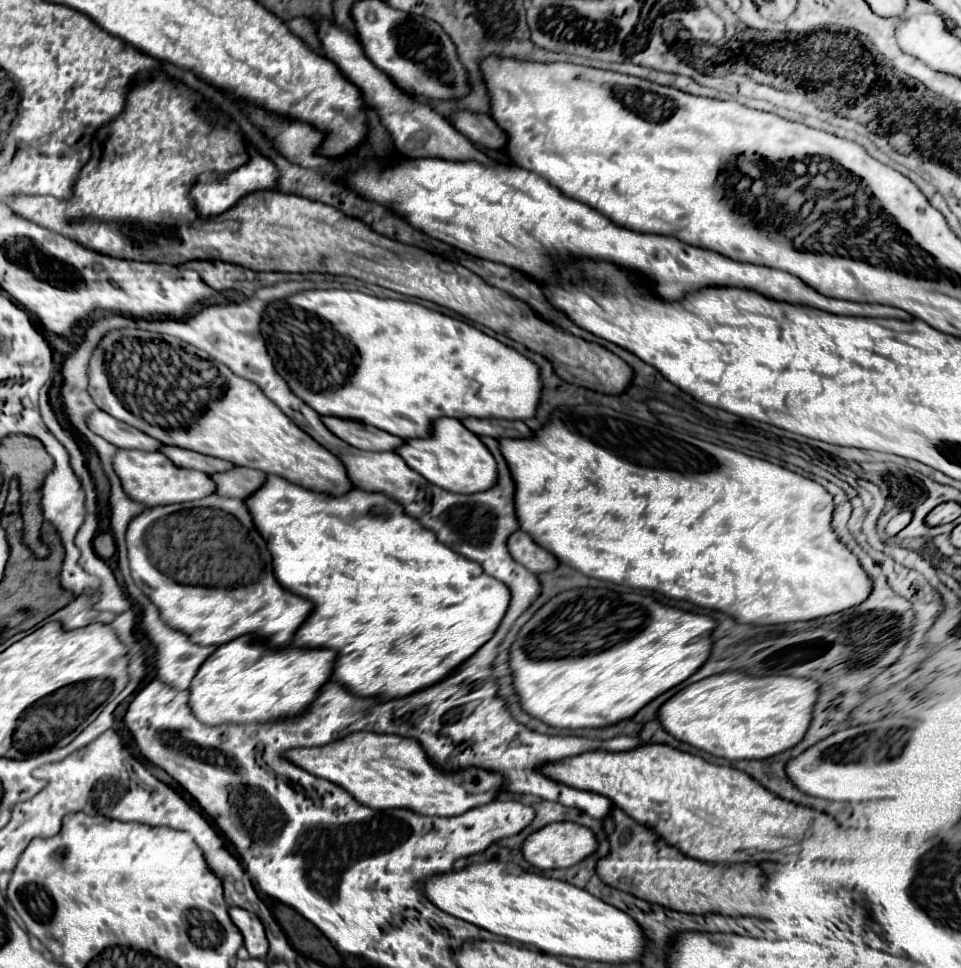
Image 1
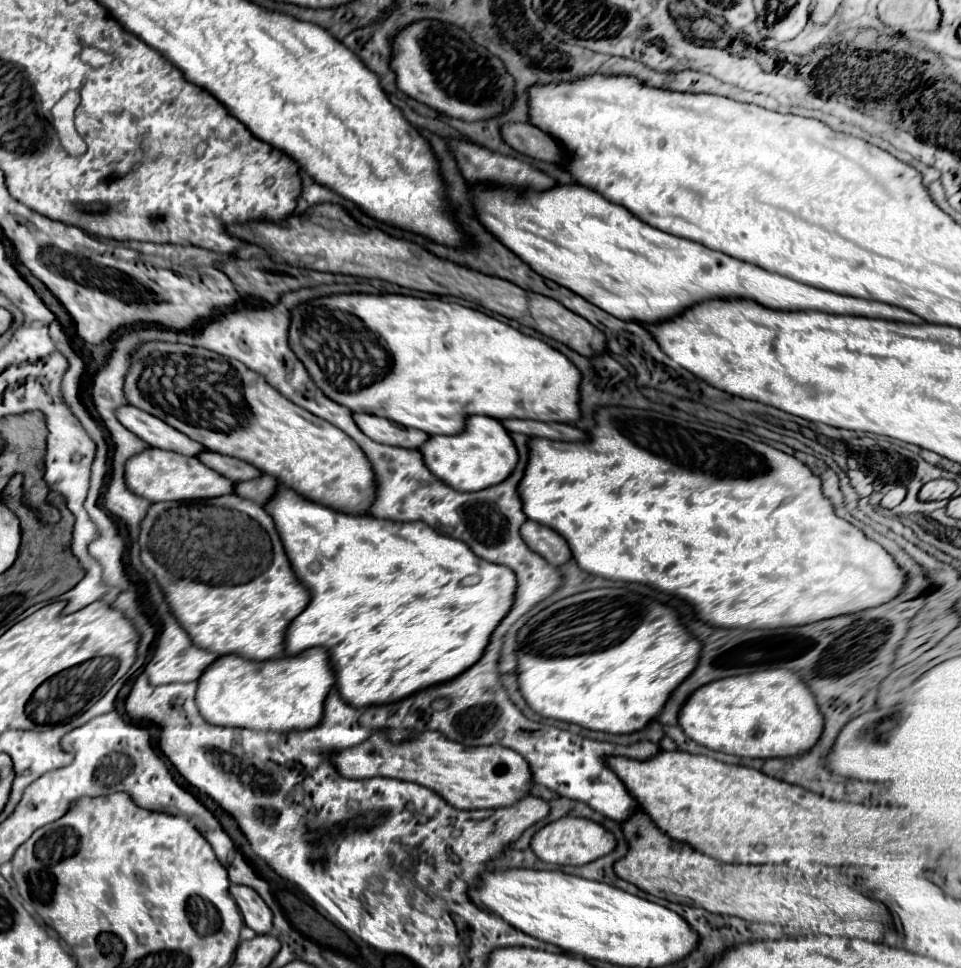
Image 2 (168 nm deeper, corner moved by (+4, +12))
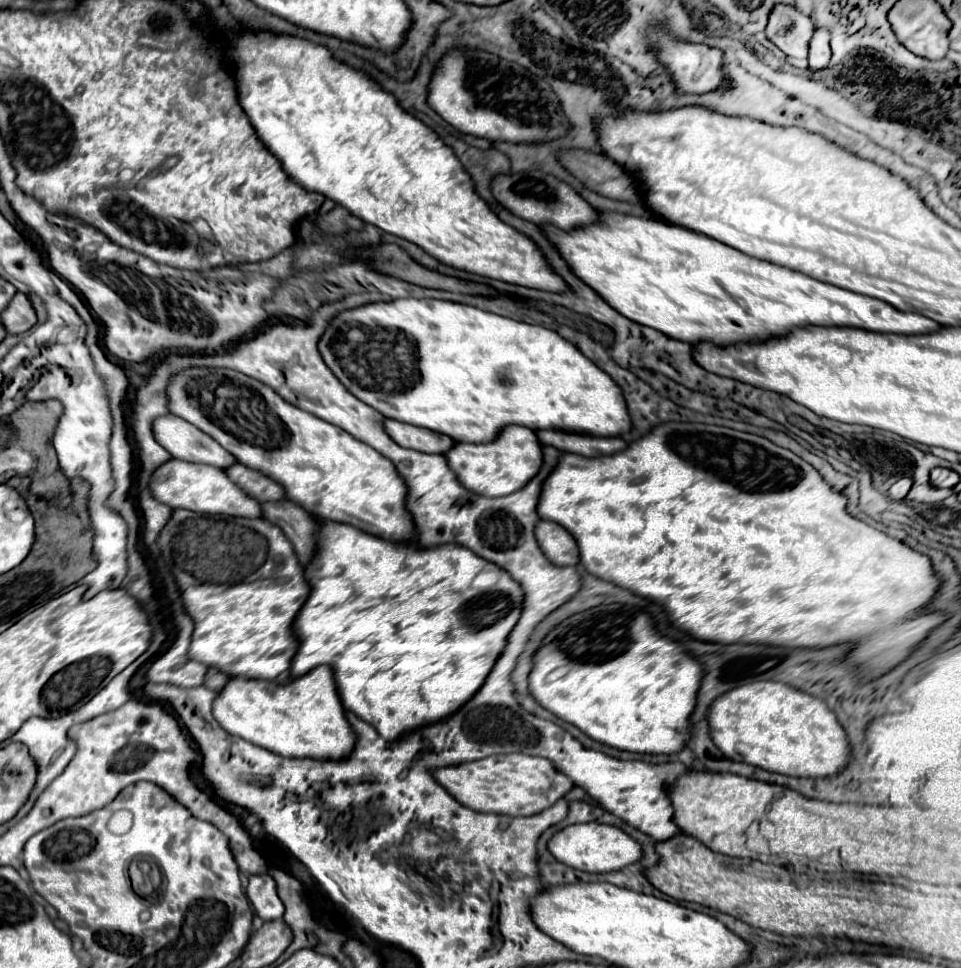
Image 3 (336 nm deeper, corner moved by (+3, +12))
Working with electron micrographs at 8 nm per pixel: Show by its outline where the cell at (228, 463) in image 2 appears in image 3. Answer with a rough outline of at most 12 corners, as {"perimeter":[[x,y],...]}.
{"perimeter":[[241,463],[225,471],[259,503],[285,501],[273,479]]}

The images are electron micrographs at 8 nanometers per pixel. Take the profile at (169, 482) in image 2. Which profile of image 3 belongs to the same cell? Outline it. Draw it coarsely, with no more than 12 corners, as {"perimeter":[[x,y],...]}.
{"perimeter":[[179,459],[157,469],[157,501],[205,515],[261,519],[227,473]]}

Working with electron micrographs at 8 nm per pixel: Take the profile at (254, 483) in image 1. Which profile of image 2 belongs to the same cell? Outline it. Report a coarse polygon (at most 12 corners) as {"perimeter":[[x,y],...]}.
{"perimeter":[[264,473],[250,483],[234,483],[234,493],[264,505],[278,481]]}

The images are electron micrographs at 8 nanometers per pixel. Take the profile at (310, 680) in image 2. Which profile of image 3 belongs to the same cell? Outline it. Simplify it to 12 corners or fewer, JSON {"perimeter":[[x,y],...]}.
{"perimeter":[[333,671],[291,685],[233,677],[231,735],[289,759],[343,761],[357,743]]}

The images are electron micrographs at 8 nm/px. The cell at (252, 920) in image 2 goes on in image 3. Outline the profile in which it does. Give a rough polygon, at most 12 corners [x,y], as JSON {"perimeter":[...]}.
{"perimeter":[[251,875],[247,897],[263,921],[283,917],[271,875]]}

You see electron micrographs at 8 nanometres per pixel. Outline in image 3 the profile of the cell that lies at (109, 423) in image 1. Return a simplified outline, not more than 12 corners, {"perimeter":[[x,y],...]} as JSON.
{"perimeter":[[175,415],[155,419],[155,439],[175,459],[223,471],[227,449]]}

